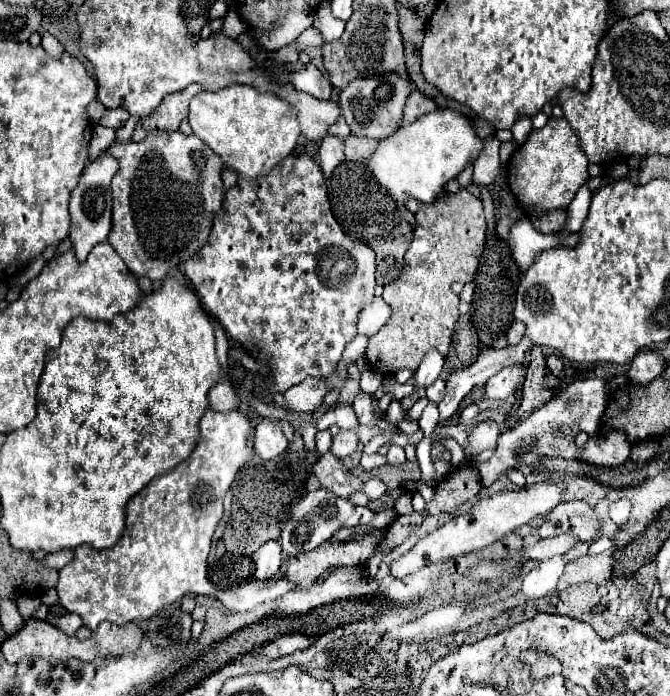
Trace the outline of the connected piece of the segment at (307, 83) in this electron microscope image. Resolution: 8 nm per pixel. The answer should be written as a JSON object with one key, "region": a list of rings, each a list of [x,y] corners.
{"region":[[[308,64],[306,70],[302,70],[302,72],[292,72],[290,78],[292,78],[292,86],[296,90],[306,92],[306,94],[310,94],[318,100],[328,100],[330,98],[332,86],[314,64]]]}

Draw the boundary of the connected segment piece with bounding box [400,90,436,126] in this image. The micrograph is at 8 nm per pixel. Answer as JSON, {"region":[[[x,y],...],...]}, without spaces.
{"region":[[[414,90],[410,96],[408,96],[408,102],[406,102],[406,108],[404,108],[404,118],[400,122],[400,126],[408,126],[412,124],[416,118],[424,116],[424,114],[430,114],[432,110],[436,110],[436,104],[432,100],[428,100],[426,96],[422,96],[418,90]]]}

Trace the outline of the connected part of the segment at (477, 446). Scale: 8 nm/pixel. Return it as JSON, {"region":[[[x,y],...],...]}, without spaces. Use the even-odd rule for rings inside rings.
{"region":[[[488,420],[482,424],[476,424],[476,428],[472,430],[470,438],[468,438],[468,448],[466,450],[466,458],[476,458],[478,454],[482,454],[484,450],[494,450],[496,448],[496,438],[498,438],[500,430],[498,424]]]}

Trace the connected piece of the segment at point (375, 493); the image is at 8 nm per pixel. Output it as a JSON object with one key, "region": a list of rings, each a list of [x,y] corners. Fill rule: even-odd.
{"region":[[[370,478],[370,480],[364,484],[364,494],[366,494],[368,498],[372,498],[372,500],[384,496],[384,492],[386,492],[386,484],[384,484],[382,480],[378,480],[378,478]]]}

